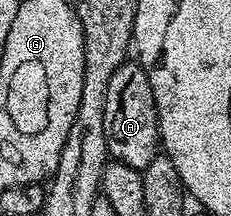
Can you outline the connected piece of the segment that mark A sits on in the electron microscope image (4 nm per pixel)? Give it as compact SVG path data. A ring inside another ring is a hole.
M126 61L110 77L110 89L104 110L104 132L109 156L117 163L130 165L138 172L154 161L161 150L160 119L156 116L156 102L148 75L139 62Z

